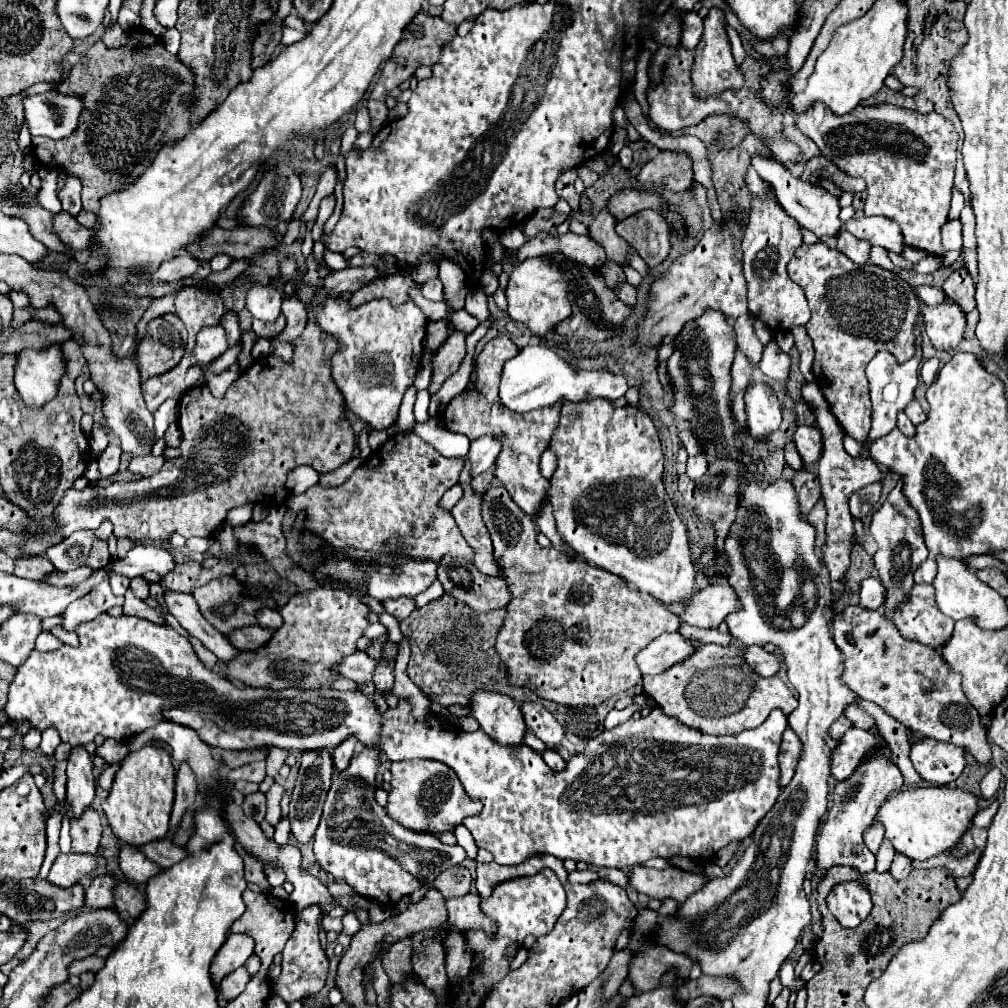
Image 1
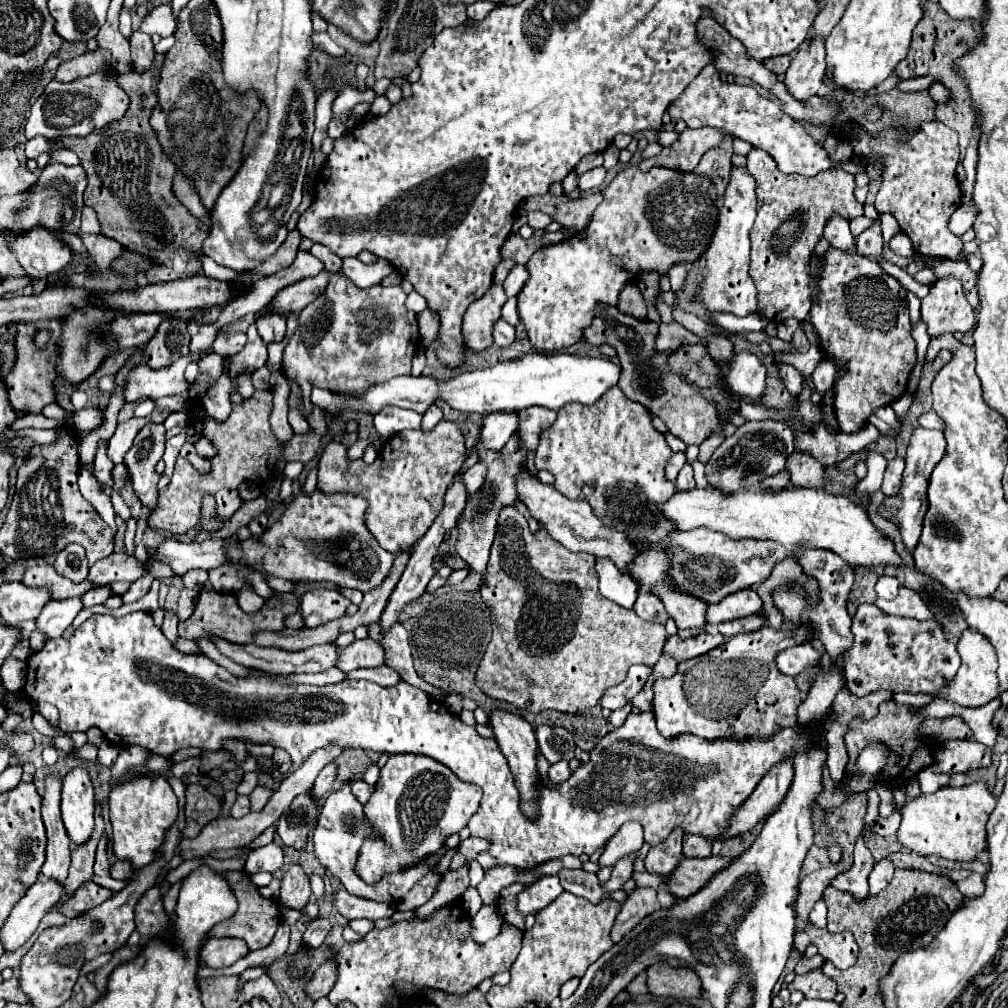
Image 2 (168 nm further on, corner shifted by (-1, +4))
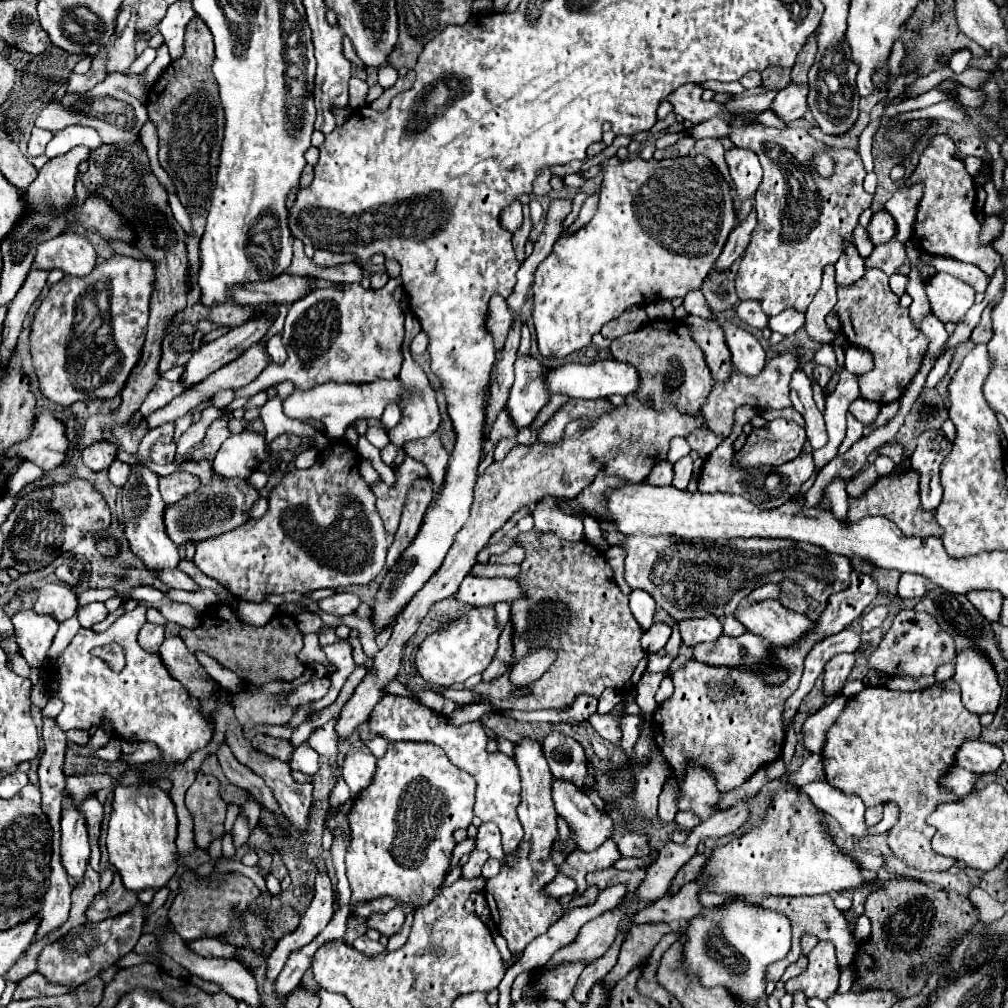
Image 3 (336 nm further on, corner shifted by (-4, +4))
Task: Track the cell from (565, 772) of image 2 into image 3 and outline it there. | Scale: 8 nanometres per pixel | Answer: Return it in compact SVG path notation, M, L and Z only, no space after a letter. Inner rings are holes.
M554 779L552 799L558 815L562 815L568 821L568 827L576 831L576 841L582 851L594 851L612 837L612 819L606 813L600 813L574 783Z

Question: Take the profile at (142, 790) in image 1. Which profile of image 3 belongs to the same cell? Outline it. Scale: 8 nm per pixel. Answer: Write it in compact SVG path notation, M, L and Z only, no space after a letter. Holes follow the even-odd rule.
M116 787L112 813L108 823L108 853L110 863L118 869L122 883L130 891L142 891L148 887L164 887L176 873L176 807L166 791L160 787Z

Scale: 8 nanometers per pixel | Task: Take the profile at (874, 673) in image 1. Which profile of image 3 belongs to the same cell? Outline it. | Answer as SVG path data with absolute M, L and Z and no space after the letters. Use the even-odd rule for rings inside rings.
M902 611L894 617L892 627L882 635L878 647L868 657L868 669L884 673L886 677L928 677L936 675L940 665L952 663L956 657L956 647L952 643L952 635L948 635L938 621L920 611Z

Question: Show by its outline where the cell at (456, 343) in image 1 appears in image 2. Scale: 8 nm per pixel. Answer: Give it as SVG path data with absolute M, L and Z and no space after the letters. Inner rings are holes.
M493 285L481 299L473 301L463 317L463 337L471 351L483 351L493 343L493 325L501 317L507 295L501 285Z

